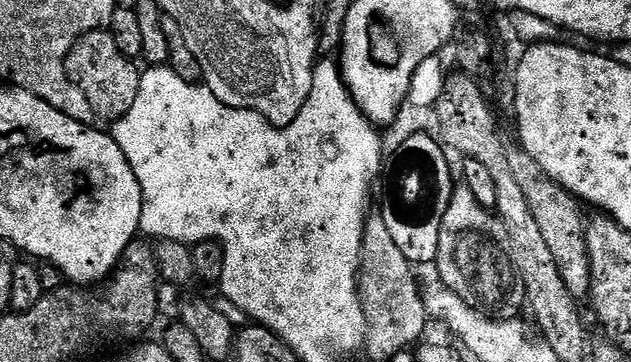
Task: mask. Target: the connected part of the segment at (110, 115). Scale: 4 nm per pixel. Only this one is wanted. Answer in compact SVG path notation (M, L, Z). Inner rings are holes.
M104 28L80 36L64 63L68 80L86 95L93 117L97 121L106 121L106 124L120 120L134 104L142 75L135 64L135 61L121 54L111 31Z

